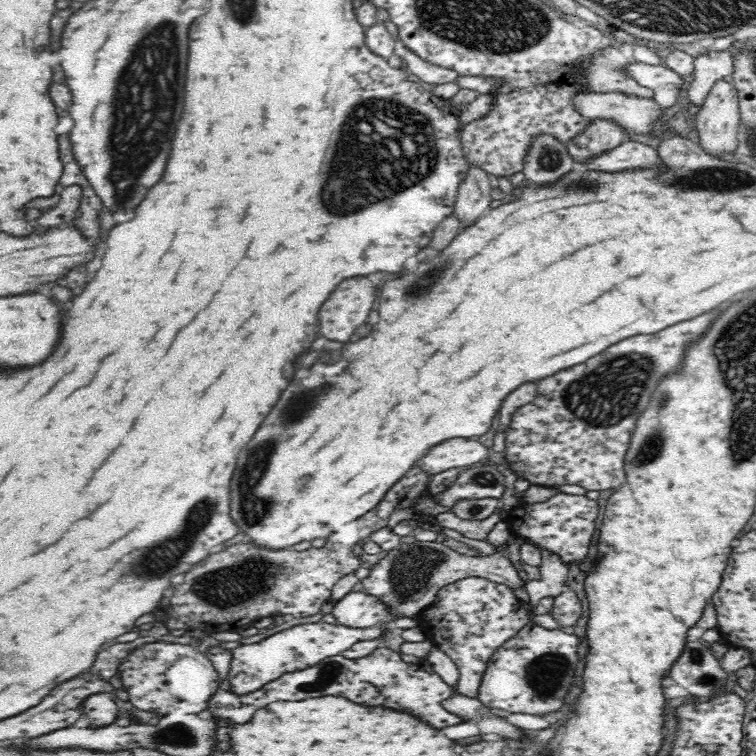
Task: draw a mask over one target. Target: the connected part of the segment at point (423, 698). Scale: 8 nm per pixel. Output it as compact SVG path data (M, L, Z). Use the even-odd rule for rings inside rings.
M212 645L207 648L206 656L214 665L218 675L218 684L215 693L208 700L207 710L217 718L230 718L238 724L244 724L252 718L252 714L270 702L276 700L308 700L308 698L320 698L320 696L344 696L356 704L362 706L386 706L392 710L406 710L408 714L424 720L430 726L446 728L460 722L460 717L449 713L444 709L443 700L452 696L452 687L444 683L444 680L435 669L424 670L416 663L406 663L396 653L388 648L377 648L367 657L358 660L348 660L340 656L330 656L318 662L316 666L310 666L306 670L296 670L280 676L278 680L266 684L262 690L256 690L256 696L236 696L230 692L228 677L232 653L230 649L220 645Z

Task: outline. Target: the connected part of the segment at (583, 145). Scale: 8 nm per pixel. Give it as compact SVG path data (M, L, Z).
M588 118L582 132L568 138L566 146L576 162L584 162L606 150L620 146L626 138L626 130L611 118Z

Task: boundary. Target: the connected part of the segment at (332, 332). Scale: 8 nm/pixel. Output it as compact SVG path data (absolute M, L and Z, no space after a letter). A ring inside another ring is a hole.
M366 276L344 280L324 302L320 310L322 336L348 342L358 326L362 326L370 314L370 306L376 300L376 288Z

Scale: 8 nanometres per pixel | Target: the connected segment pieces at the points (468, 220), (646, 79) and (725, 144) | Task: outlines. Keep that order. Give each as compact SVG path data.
M465 152L462 156L468 163L468 172L460 180L453 209L456 216L463 222L463 226L469 226L490 209L493 202L490 196L492 186L487 171L473 164Z
M634 61L618 68L620 73L634 79L640 86L645 86L653 92L655 101L664 108L672 106L678 96L680 88L684 86L684 77L674 73L666 65L646 64Z
M723 79L714 83L710 92L706 94L700 108L694 114L695 127L698 130L701 147L712 156L722 156L724 152L734 152L740 148L738 140L741 135L741 112L736 87L732 82Z

